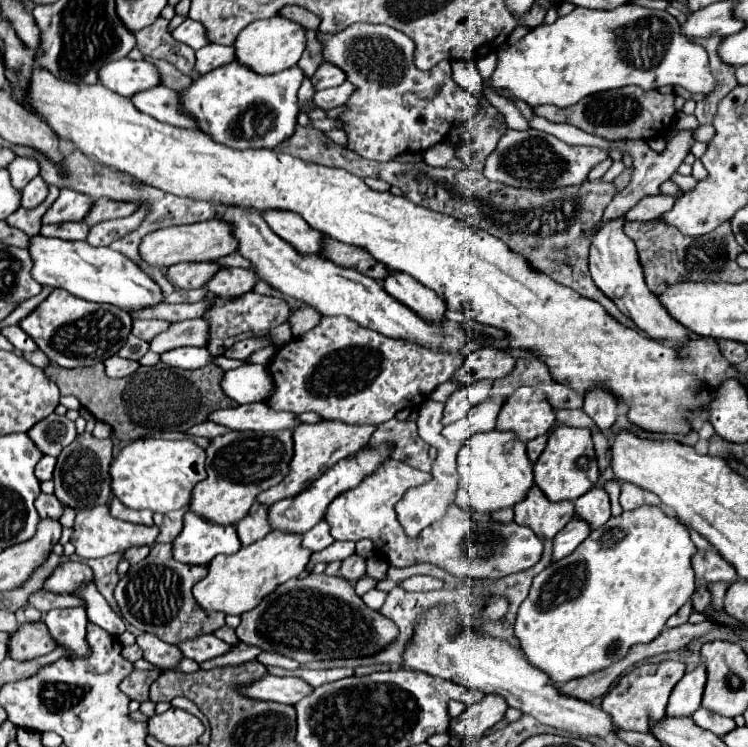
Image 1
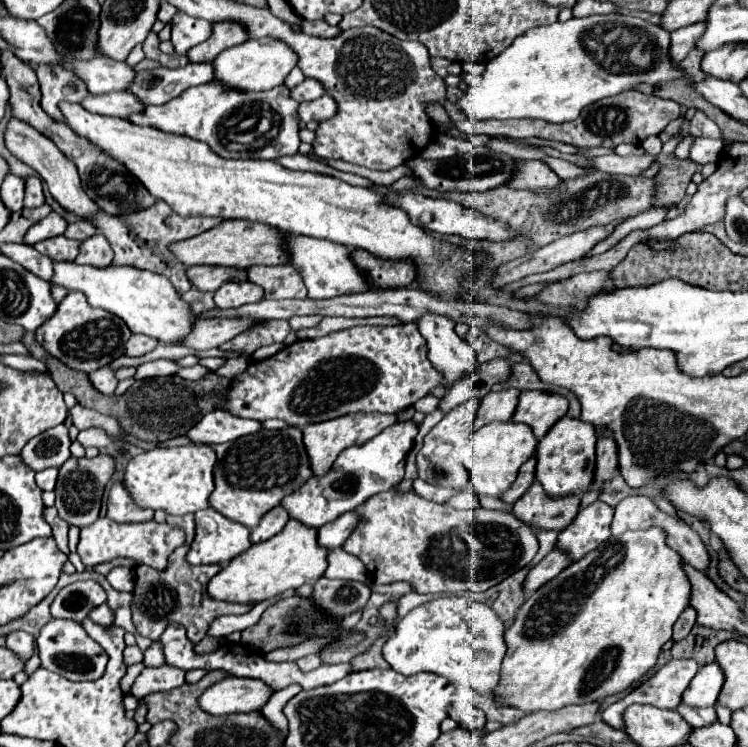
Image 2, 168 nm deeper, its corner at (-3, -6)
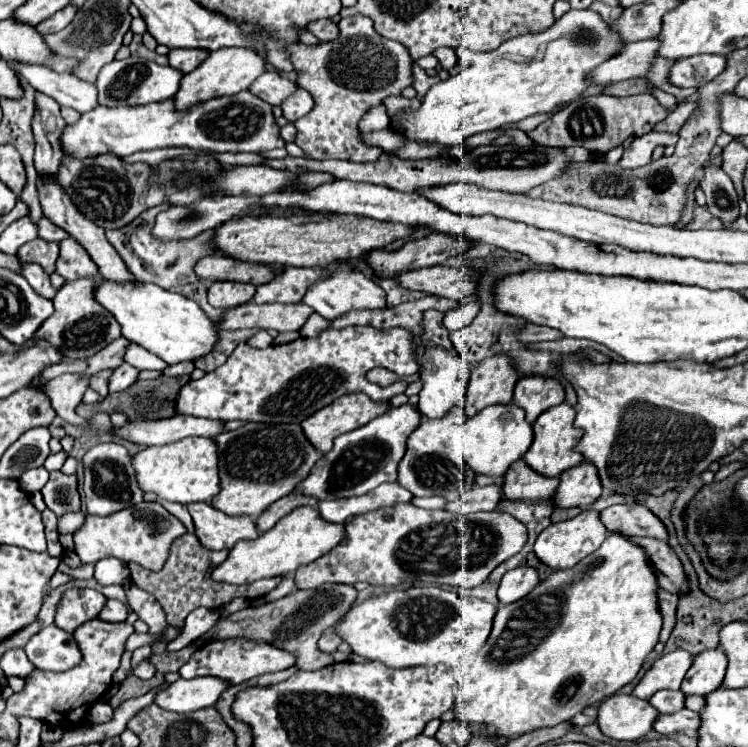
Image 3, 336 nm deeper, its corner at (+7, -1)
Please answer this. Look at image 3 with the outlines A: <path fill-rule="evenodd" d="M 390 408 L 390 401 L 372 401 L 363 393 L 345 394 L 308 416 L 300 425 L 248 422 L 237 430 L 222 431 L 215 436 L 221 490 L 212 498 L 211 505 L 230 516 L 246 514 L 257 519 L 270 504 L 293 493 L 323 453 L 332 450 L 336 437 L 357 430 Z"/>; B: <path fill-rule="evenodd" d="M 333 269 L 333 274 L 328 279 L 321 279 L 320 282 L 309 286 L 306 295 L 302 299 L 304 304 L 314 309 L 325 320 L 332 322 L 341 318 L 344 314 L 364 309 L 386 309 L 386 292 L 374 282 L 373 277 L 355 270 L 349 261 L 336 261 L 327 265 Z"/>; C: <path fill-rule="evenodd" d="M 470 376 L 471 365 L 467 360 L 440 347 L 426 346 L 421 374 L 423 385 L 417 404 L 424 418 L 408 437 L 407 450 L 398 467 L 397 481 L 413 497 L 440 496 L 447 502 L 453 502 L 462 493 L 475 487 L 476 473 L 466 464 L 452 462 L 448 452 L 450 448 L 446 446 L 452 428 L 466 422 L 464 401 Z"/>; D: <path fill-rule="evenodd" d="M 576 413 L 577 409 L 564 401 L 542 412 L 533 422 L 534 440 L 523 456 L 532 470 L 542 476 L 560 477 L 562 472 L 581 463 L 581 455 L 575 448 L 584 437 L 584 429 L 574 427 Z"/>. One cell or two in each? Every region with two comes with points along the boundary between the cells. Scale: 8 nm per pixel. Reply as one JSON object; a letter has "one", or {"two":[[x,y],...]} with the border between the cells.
{"A":{"two":[[300,425],[307,439],[323,452]]},"B":"one","C":{"two":[[463,406],[457,404],[448,413],[439,418],[424,418]]},"D":"one"}

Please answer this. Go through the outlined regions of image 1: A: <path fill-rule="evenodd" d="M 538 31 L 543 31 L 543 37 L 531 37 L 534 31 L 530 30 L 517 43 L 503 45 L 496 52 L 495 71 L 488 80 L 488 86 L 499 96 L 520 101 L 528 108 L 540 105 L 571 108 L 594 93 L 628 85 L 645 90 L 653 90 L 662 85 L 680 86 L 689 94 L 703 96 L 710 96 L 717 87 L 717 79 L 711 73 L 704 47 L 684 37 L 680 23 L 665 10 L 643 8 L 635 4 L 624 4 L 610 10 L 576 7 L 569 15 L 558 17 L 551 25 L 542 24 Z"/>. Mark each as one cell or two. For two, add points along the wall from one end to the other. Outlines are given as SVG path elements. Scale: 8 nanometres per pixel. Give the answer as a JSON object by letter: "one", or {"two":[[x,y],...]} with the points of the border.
{"A":"one"}

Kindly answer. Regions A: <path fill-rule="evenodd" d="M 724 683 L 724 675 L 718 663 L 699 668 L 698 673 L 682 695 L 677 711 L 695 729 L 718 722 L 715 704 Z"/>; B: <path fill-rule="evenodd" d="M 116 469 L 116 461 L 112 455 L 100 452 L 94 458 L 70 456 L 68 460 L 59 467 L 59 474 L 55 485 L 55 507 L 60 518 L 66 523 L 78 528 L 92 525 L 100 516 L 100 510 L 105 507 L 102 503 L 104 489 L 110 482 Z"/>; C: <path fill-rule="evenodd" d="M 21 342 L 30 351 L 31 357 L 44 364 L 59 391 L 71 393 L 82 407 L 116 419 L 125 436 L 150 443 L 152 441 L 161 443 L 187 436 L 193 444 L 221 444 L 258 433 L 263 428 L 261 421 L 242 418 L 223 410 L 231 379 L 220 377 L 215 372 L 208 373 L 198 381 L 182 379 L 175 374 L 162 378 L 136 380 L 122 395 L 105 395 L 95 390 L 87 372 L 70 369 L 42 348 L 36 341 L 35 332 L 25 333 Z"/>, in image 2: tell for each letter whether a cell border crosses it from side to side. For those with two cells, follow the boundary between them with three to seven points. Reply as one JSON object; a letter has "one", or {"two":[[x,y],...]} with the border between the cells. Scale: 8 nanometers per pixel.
{"A":{"two":[[681,704],[693,707],[714,706]]},"B":"one","C":{"two":[[222,408],[216,408],[208,412],[185,435]]}}

